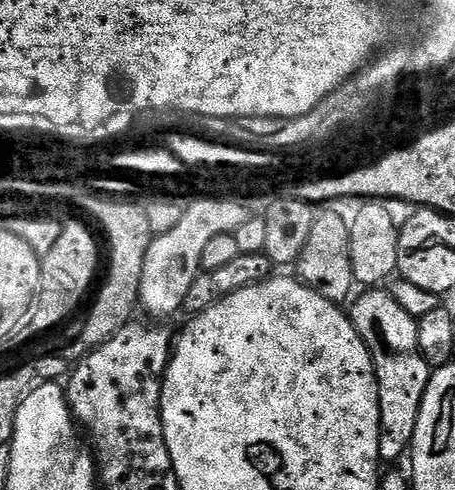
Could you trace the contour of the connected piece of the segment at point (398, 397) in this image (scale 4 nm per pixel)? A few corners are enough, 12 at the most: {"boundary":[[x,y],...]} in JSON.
{"boundary":[[390,290],[350,304],[379,386],[379,457],[410,452],[433,369]]}

